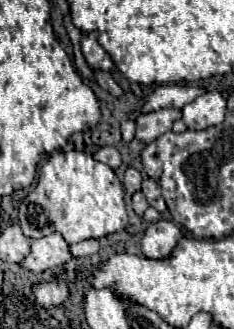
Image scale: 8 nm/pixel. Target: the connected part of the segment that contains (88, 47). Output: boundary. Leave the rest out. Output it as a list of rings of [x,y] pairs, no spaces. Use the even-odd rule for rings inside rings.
[[[83,33],[81,37],[81,51],[89,63],[89,67],[93,69],[105,69],[105,71],[113,71],[113,61],[107,55],[107,51],[97,43],[97,33]]]

